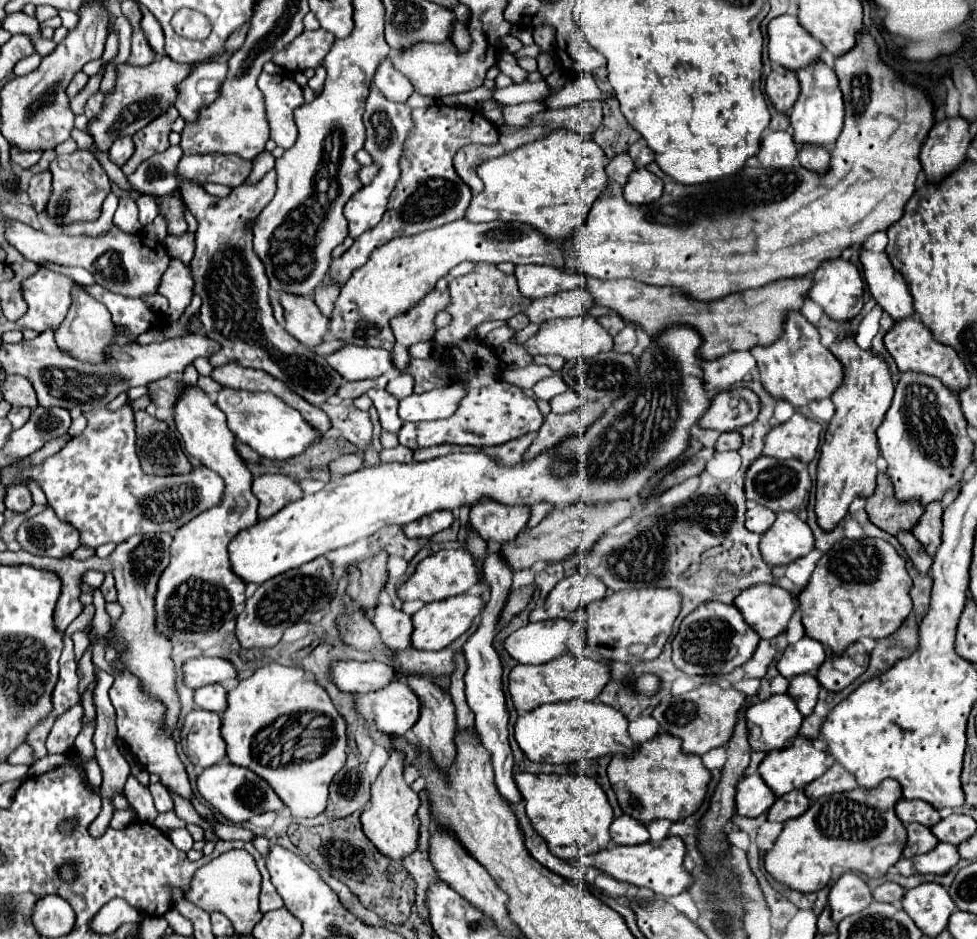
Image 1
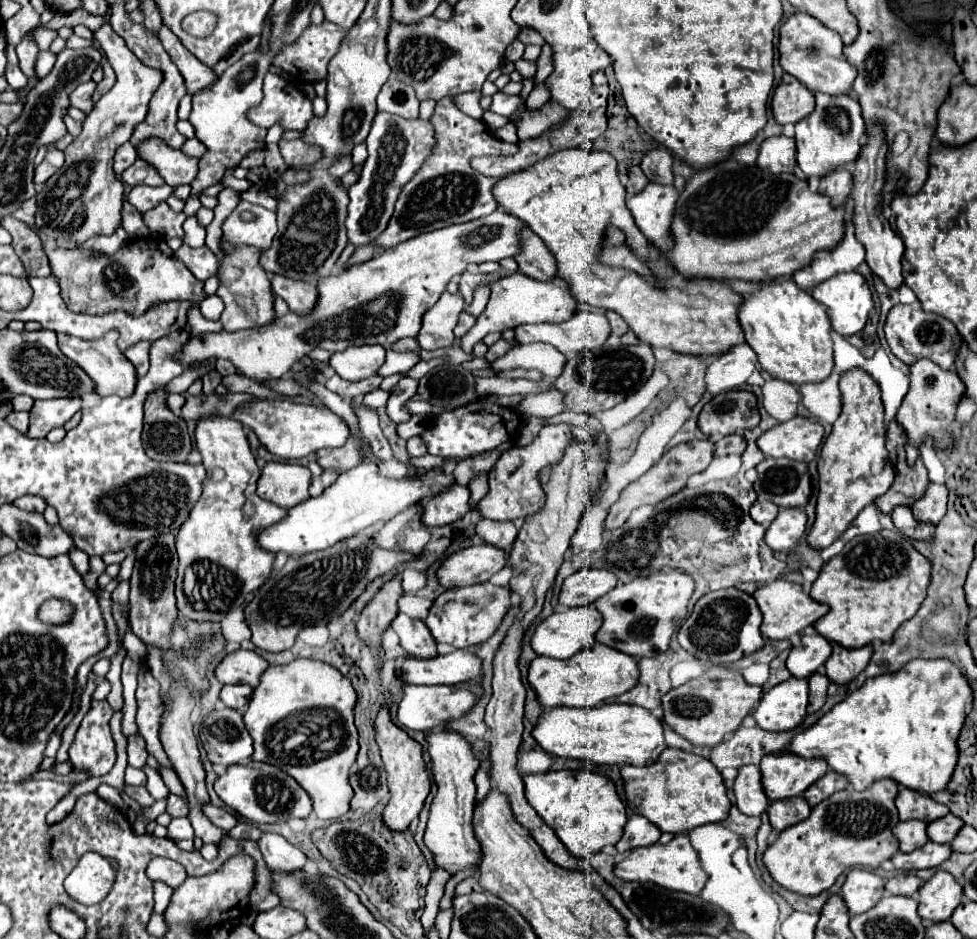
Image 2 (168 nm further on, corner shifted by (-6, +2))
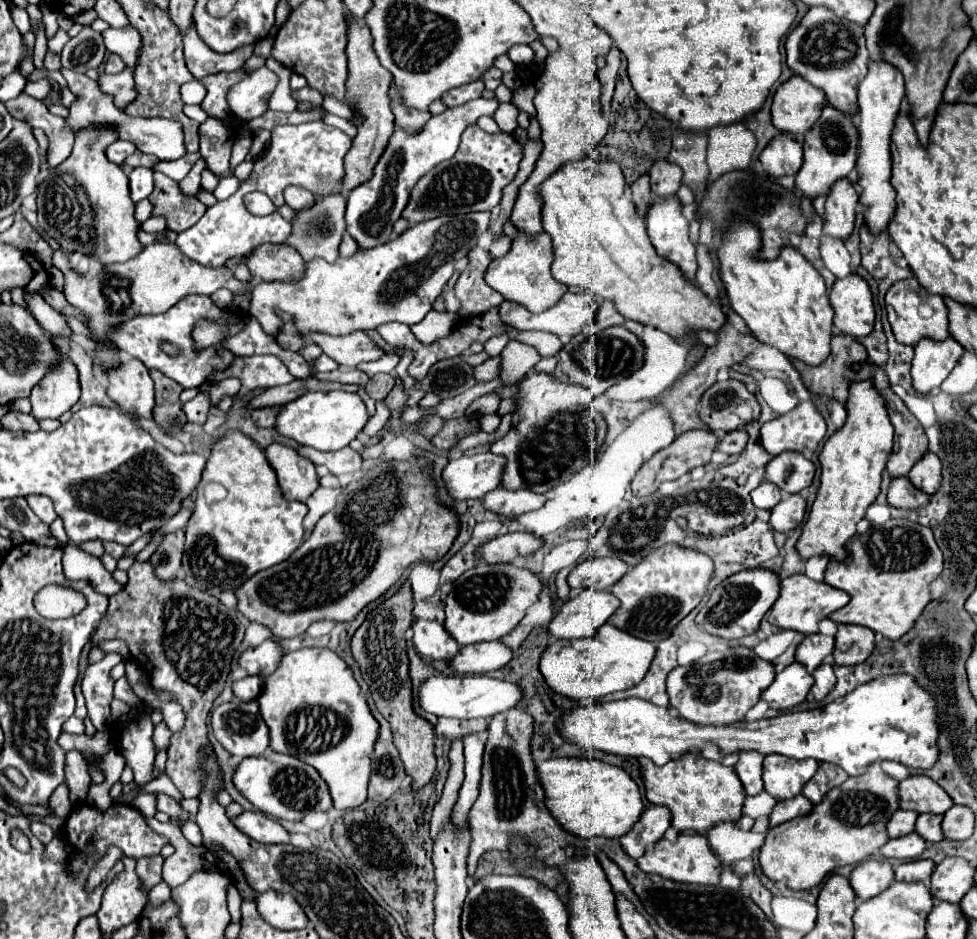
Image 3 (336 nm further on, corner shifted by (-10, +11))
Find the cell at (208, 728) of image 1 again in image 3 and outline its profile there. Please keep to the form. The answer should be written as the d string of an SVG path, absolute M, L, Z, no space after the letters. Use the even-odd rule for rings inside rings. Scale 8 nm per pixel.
M232 700L228 704L220 704L214 714L212 714L212 730L216 734L216 738L222 742L222 746L236 754L236 756L264 756L270 748L270 736L268 736L268 726L260 716L260 708L258 702L238 702Z

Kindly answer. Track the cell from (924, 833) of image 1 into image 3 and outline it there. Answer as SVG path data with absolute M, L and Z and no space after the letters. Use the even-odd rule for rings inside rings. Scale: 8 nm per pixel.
M896 810L890 818L890 824L888 824L888 836L898 838L898 836L906 836L906 834L914 832L914 820L916 818L918 818L916 812Z

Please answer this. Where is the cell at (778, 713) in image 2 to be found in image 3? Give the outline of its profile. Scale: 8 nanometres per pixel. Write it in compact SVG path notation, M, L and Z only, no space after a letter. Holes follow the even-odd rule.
M794 662L776 674L774 682L762 692L762 700L766 700L774 710L792 710L806 700L812 684L812 674L808 674L800 662Z

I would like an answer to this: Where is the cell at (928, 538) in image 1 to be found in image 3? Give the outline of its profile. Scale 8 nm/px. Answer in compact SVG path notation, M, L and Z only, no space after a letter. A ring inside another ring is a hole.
M926 452L922 460L914 464L914 468L908 472L908 478L918 490L924 490L926 494L934 494L938 490L938 484L942 480L942 464L934 452Z

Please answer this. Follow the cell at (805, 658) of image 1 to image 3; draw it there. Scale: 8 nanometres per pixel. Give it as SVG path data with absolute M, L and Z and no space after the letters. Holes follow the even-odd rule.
M808 634L802 644L796 648L796 662L804 664L808 668L808 672L814 672L822 660L832 654L834 648L834 638L832 636L824 636L824 634Z

